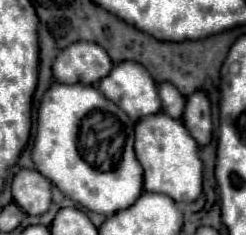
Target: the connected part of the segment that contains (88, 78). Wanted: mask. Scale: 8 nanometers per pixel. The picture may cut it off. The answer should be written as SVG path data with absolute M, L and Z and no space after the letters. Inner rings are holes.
M78 41L56 57L52 71L58 83L96 85L98 79L104 79L112 71L112 61L100 45Z

